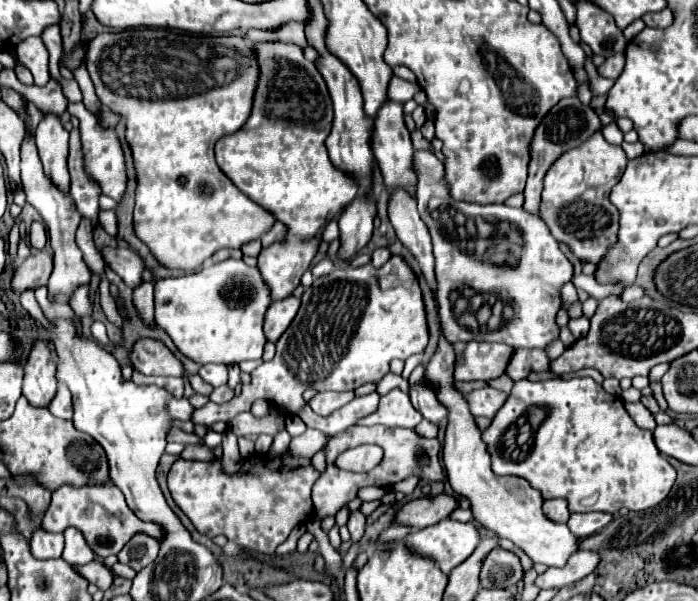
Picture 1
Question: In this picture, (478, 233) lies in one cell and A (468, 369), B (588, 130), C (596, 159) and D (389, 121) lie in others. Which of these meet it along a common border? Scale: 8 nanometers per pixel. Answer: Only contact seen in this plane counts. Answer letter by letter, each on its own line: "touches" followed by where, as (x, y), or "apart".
A: touches (497, 342)
B: touches (530, 212)
C: touches (549, 229)
D: touches (414, 172)

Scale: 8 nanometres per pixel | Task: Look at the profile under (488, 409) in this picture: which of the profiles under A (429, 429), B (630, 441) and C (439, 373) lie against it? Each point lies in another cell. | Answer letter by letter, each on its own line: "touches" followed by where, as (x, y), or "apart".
A: apart
B: touches (500, 407)
C: touches (467, 407)

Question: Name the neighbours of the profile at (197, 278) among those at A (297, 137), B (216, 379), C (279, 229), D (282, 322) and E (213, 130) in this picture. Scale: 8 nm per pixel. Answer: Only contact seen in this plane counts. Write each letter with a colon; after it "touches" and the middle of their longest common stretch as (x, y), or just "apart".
A: touches (265, 282)
B: touches (214, 363)
C: apart
D: touches (263, 322)
E: touches (198, 268)

